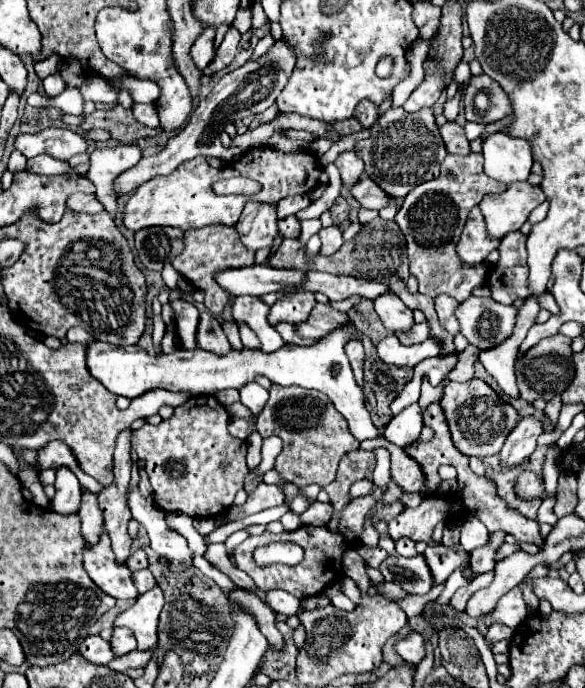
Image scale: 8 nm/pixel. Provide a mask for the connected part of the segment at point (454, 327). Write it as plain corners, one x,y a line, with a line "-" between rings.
441,294
435,298
435,310
439,314
439,322
441,326
449,332
449,334
459,334
459,322
455,318
455,308
457,308
457,300
447,296
447,294

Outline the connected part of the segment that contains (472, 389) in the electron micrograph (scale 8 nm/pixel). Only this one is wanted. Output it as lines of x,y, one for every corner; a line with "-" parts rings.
469,380
469,382
449,382
445,386
441,406
445,412
445,418
449,422
449,430
453,436
453,444
459,452
467,456
493,456
501,450
509,430
519,422
517,410
503,402
495,390
491,390
483,380

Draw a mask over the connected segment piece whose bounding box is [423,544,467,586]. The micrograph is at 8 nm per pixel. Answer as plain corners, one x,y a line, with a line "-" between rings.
439,544
439,546
427,546
423,556
427,558
427,566
433,576
433,586
437,586
443,584
449,578
449,574
463,564
467,554
463,550
449,550
443,544

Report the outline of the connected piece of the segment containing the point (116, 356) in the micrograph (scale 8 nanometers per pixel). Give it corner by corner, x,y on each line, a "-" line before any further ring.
353,324
343,326
321,338
315,346
293,346
285,344
273,354
265,354
261,350
231,350
227,356
217,356
207,350
177,350
173,354
157,354
149,356
139,346
115,346
103,342
87,344
87,370
95,380
99,380
109,392
125,398
137,398
149,390
163,388
171,392
191,392
191,394
215,394
225,388
241,388
243,384
255,380
257,374
267,376
271,382
279,386
301,386
315,388
325,392
335,408
349,422
349,432
359,440
375,438
379,430
373,426
371,416
363,402
363,392
353,378
353,370
345,356
345,344
349,334
355,330

